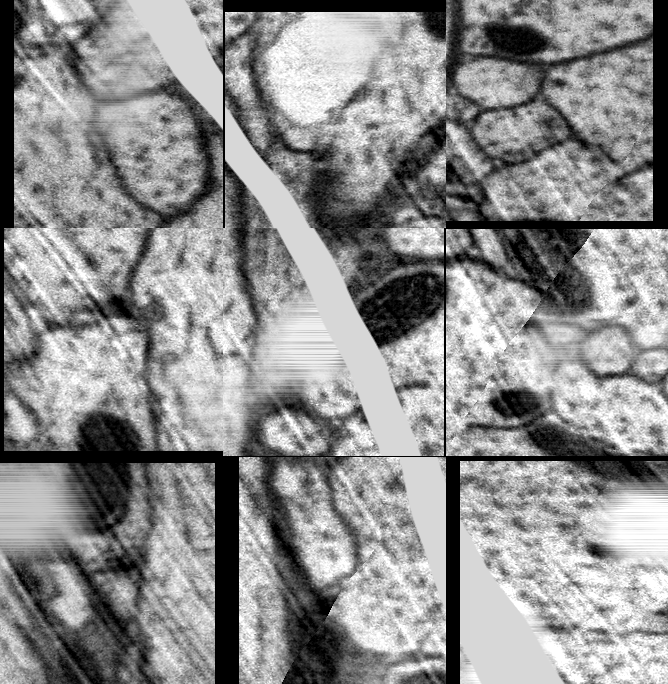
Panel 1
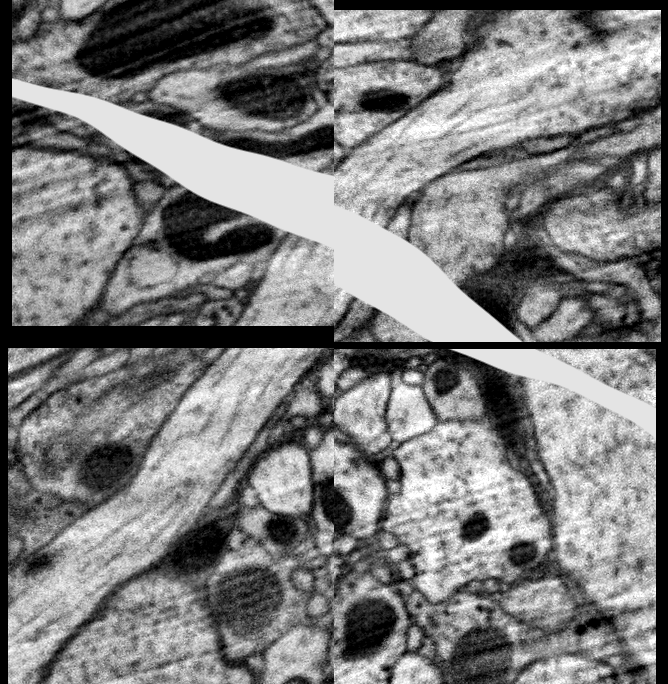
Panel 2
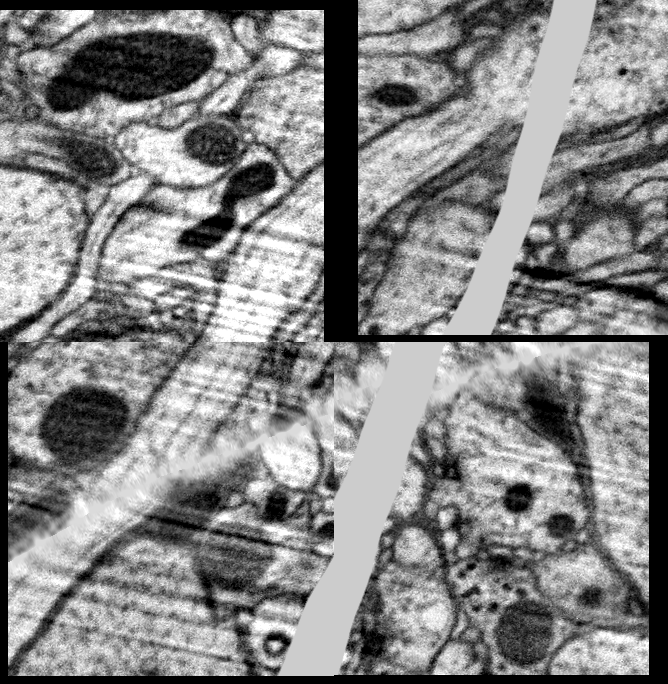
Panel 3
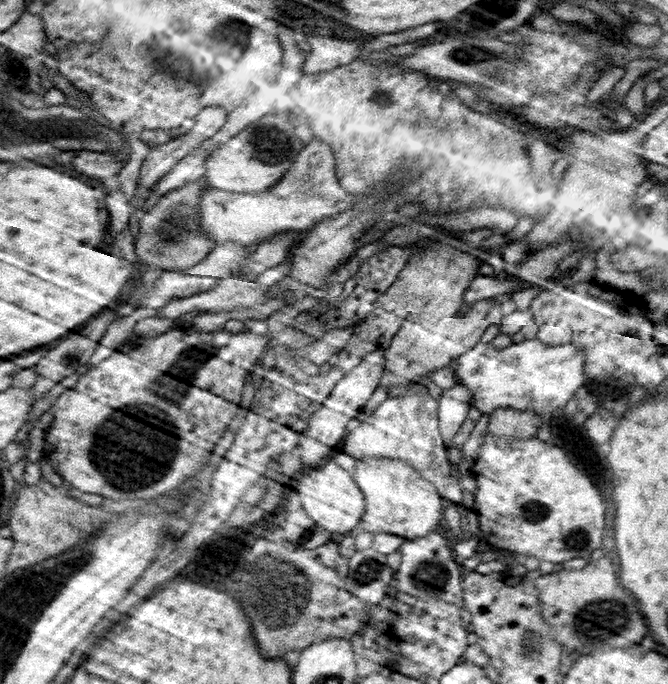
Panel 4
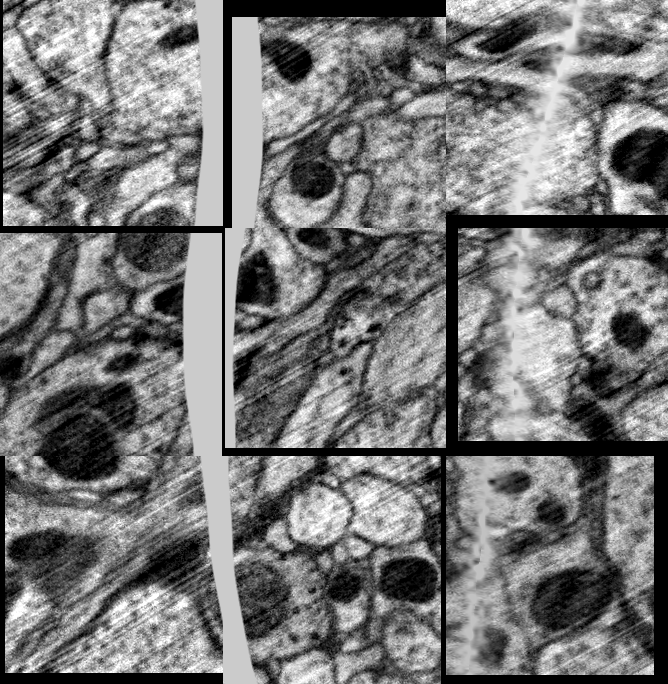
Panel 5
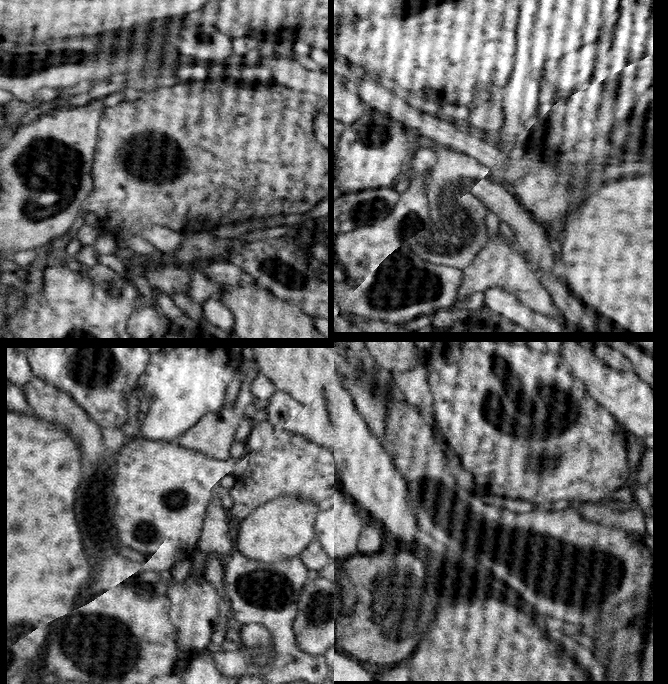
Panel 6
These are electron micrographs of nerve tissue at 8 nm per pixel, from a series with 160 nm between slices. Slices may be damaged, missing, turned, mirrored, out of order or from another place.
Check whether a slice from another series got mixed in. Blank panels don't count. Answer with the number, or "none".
1

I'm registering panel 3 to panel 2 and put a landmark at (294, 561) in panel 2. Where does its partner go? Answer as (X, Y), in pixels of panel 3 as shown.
(288, 516)

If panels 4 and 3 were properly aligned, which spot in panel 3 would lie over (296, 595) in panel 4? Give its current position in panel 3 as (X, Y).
(253, 563)

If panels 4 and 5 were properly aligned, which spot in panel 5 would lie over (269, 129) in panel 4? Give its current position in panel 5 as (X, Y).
(304, 157)

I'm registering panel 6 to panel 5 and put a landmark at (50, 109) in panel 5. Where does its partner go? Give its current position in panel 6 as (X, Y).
(582, 77)

